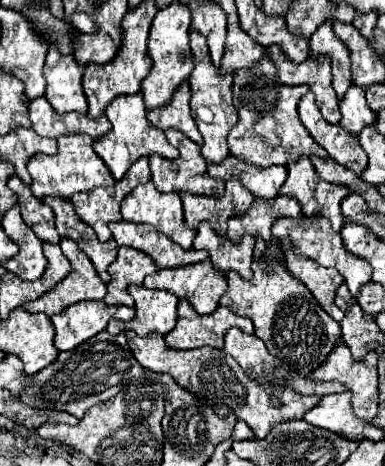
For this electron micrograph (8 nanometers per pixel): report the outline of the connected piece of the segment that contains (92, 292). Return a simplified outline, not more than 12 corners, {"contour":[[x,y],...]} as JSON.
{"contour":[[72,239],[60,249],[72,275],[24,311],[52,317],[78,301],[104,299],[106,283]]}

